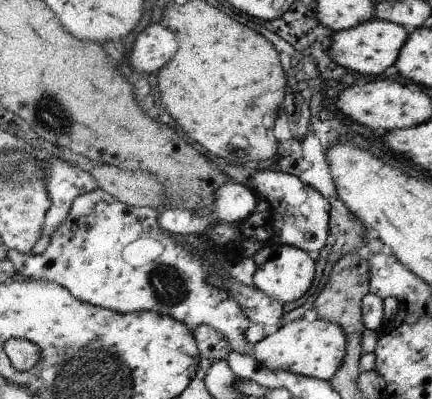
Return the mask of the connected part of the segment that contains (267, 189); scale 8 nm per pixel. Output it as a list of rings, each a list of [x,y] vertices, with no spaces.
[[[273,171],[251,172],[249,187],[254,191],[257,199],[265,199],[271,209],[269,223],[281,223],[277,227],[277,242],[299,249],[318,251],[325,247],[329,235],[330,201],[323,197],[314,187],[302,182],[300,177],[285,172]]]

